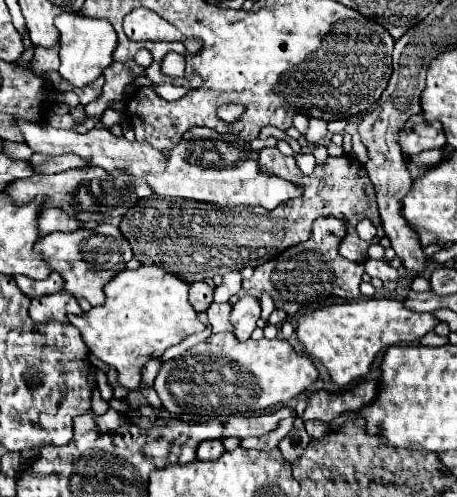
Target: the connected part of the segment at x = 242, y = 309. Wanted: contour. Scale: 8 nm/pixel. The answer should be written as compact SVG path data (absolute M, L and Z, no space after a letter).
M241 297L231 311L235 337L239 341L247 341L253 329L257 327L259 317L261 317L261 301L257 297Z

